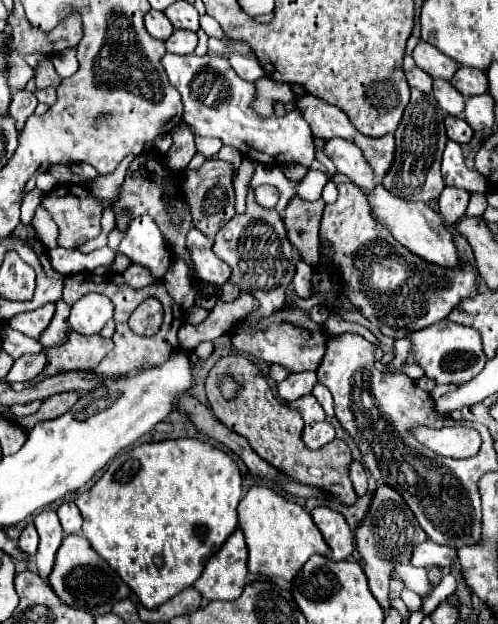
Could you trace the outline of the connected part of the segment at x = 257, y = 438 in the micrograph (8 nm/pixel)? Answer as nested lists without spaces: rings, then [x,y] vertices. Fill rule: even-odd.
[[[241,355],[223,357],[209,371],[209,375],[205,379],[205,391],[207,391],[209,405],[211,405],[213,413],[217,415],[217,419],[223,421],[231,431],[243,435],[261,459],[271,463],[275,469],[281,469],[285,475],[289,475],[297,483],[323,489],[335,501],[339,501],[343,505],[355,503],[357,495],[353,491],[353,485],[351,485],[349,473],[347,473],[347,467],[353,457],[351,457],[347,443],[343,443],[341,439],[333,439],[321,451],[309,451],[301,443],[301,431],[303,431],[301,415],[297,415],[297,411],[289,411],[285,405],[281,405],[273,397],[273,391],[267,385],[267,379],[261,375],[259,367],[253,361],[249,361]],[[221,373],[231,373],[235,377],[235,381],[241,385],[241,391],[237,393],[235,399],[225,399],[221,395],[221,389],[219,389]]]

